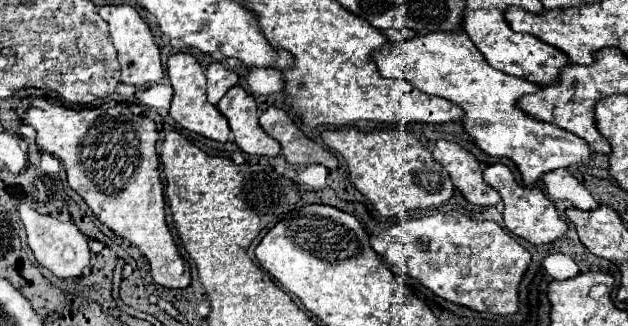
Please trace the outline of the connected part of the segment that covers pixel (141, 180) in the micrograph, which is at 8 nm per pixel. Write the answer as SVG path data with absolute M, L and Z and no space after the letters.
M29 98L27 110L21 114L25 124L37 130L37 146L53 156L57 156L67 172L69 186L87 202L91 212L99 222L103 222L117 236L133 242L151 262L151 276L157 284L165 288L187 288L191 284L191 268L185 266L179 248L165 222L165 198L163 182L159 178L159 158L157 158L157 126L147 116L135 116L125 104L111 108L67 108L55 106L41 98Z

